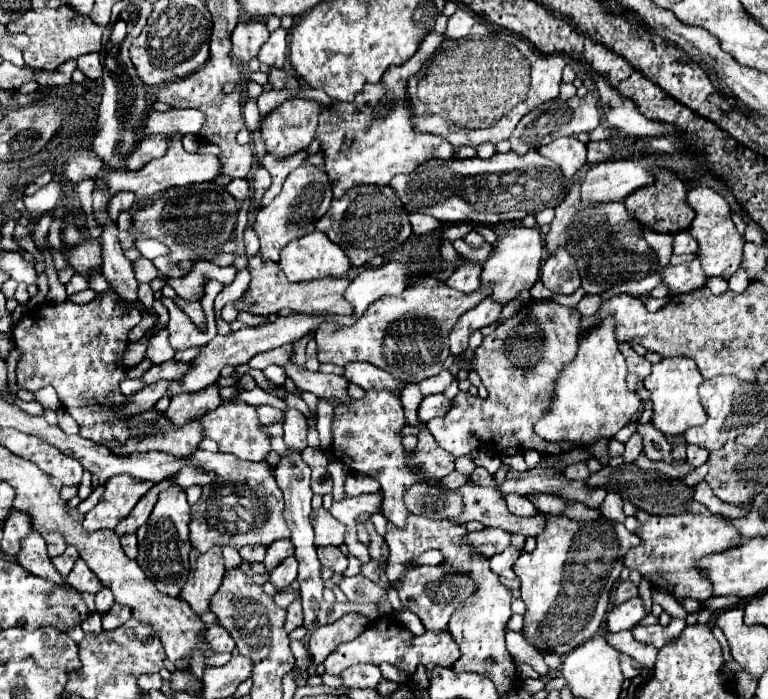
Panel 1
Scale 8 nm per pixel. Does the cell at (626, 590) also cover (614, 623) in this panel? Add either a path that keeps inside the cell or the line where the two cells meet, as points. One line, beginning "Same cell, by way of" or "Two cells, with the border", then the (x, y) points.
Two cells, with the border (610, 606), (620, 606), (622, 605), (622, 603), (625, 603), (626, 601), (629, 601), (630, 599), (639, 596)

